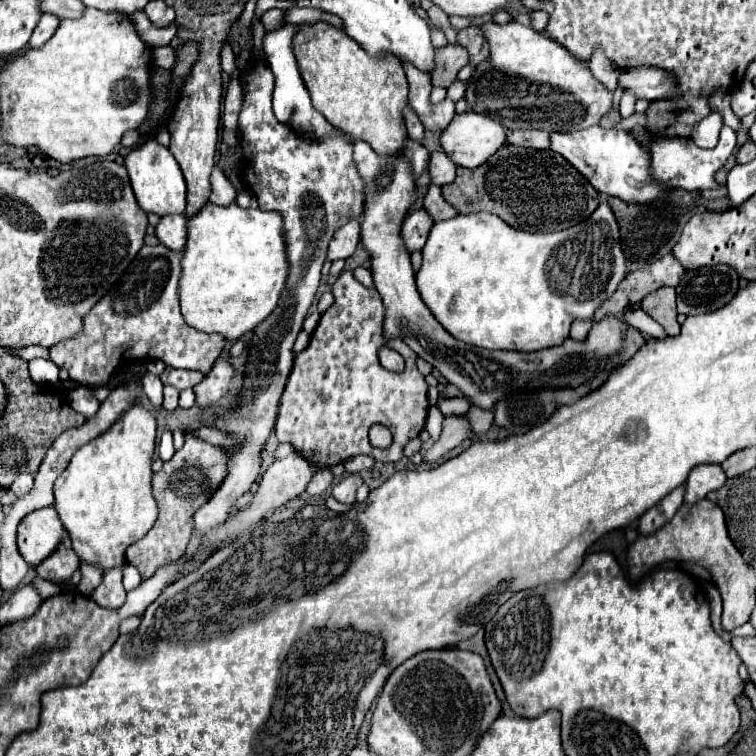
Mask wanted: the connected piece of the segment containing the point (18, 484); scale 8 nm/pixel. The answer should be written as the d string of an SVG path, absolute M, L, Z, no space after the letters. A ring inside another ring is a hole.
M19 475L15 481L13 481L13 485L11 485L11 491L17 495L17 497L21 497L21 495L25 495L25 493L29 493L31 489L33 489L33 475Z

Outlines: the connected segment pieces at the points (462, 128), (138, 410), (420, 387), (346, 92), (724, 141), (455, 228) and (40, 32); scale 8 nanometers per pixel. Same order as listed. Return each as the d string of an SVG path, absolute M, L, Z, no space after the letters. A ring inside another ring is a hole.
M475 111L455 115L451 125L441 133L441 145L447 157L455 165L471 169L483 165L503 143L507 143L503 125Z
M141 403L129 407L103 435L83 445L63 475L55 481L55 509L73 541L75 553L87 561L95 563L101 569L111 569L125 563L125 549L139 541L157 519L157 503L151 493L151 461L155 449L155 413L147 411Z
M343 271L341 277L333 285L335 303L321 315L321 321L311 335L311 343L305 351L295 357L293 371L287 379L279 417L275 425L275 435L281 443L291 443L295 451L299 451L305 459L313 465L327 469L331 465L343 463L355 455L371 455L375 461L399 461L403 457L403 447L409 439L417 437L427 419L427 383L425 377L417 369L417 355L401 341L401 339L387 339L383 333L385 321L385 307L375 289L363 287L351 271ZM389 347L397 351L405 359L405 369L401 373L387 371L379 363L379 349ZM371 425L385 425L393 433L393 443L387 449L375 449L369 443L369 429Z
M323 21L299 25L293 49L315 109L333 127L369 143L377 155L399 155L403 151L407 139L403 109L407 107L409 85L401 59L395 55L373 59L343 29Z
M737 133L733 135L721 135L717 147L713 149L701 149L691 139L685 137L661 137L653 139L651 143L651 155L653 155L653 177L661 181L667 187L681 187L681 189L713 189L715 187L715 173L725 165L731 151L737 143Z
M601 201L587 221L557 233L517 231L503 219L485 211L437 221L423 247L417 287L435 319L459 341L483 349L531 353L561 345L569 337L569 327L575 319L593 319L599 305L615 293L625 275L627 257L619 241L619 225L607 201Z
M45 13L45 15L39 19L39 23L37 23L37 27L35 27L35 31L33 31L31 39L29 39L29 47L31 47L31 49L41 47L41 45L55 33L57 25L59 25L59 19L53 17L53 15L49 15L49 13Z

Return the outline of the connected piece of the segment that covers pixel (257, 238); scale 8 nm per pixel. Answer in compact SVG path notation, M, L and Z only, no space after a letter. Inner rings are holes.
M207 203L199 215L187 221L187 247L181 265L183 275L179 281L179 299L185 321L203 333L219 333L229 341L237 341L275 311L287 285L289 263L283 217L279 211L241 209L237 203L227 207Z

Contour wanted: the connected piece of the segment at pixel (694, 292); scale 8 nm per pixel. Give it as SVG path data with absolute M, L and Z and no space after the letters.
M727 265L693 269L677 285L677 309L685 315L711 313L727 305L737 289L737 273Z

